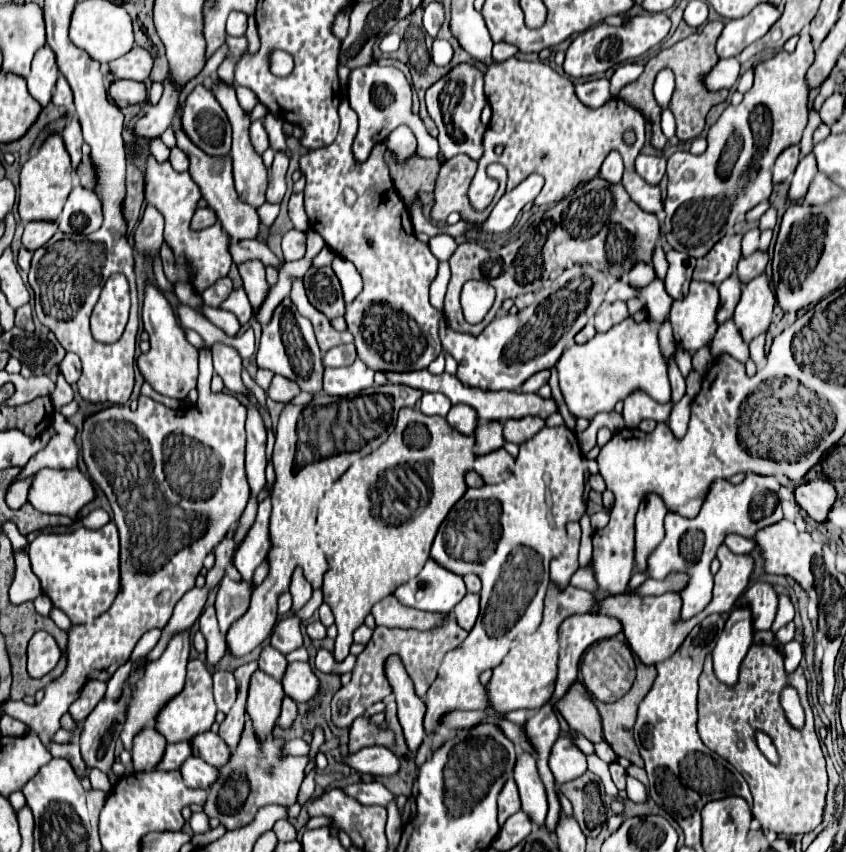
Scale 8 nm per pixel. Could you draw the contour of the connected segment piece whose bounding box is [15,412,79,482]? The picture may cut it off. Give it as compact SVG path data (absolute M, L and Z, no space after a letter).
M55 412L51 428L55 430L53 438L49 440L49 444L43 450L39 450L35 456L31 456L31 460L17 474L15 482L33 476L43 466L51 466L51 468L59 468L59 470L77 468L77 462L79 462L79 446L75 442L77 428L73 424L69 424L67 418L61 416L59 412Z

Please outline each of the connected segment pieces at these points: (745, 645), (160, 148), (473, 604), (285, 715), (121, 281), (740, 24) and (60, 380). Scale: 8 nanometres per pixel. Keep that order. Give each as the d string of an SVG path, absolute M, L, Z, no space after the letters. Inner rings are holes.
M735 606L729 612L725 628L717 640L713 650L713 666L715 676L723 682L733 686L739 676L739 666L753 644L753 618L749 606Z
M157 136L157 138L151 138L149 142L147 142L147 148L149 148L149 152L157 158L157 160L167 160L169 158L169 148L163 144L163 140Z
M465 594L453 612L455 612L459 626L469 632L471 624L475 624L475 620L479 616L479 594Z
M285 696L285 698L283 698L283 704L281 704L279 724L281 724L283 728L289 728L291 722L293 722L293 718L295 718L295 714L297 714L297 706L295 706L295 702L293 702L289 696Z
M123 274L112 275L103 288L103 298L91 314L91 332L99 342L115 342L123 334L131 307L130 288Z
M759 4L757 8L751 10L751 14L747 14L747 18L729 20L717 40L717 56L719 58L739 56L743 48L765 36L779 16L781 16L779 10L771 8L771 4ZM725 34L733 46L725 46Z
M59 372L59 376L57 376L57 388L55 388L53 394L51 394L51 402L53 402L55 410L59 410L61 406L69 404L71 400L73 400L73 390L71 390L71 386L65 382L63 374Z

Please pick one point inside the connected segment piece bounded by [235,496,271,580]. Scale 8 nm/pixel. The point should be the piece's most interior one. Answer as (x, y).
(252, 551)

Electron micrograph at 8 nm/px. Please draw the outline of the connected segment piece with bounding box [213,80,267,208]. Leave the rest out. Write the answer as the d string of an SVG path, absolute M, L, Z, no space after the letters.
M219 80L219 88L215 88L215 98L217 102L221 104L221 108L225 110L225 114L233 120L231 126L233 126L233 148L231 148L231 158L233 158L233 178L235 178L235 190L239 194L239 198L247 204L251 204L253 208L259 208L265 204L265 190L267 190L267 168L263 166L263 160L259 154L255 154L255 150L251 148L251 142L249 142L249 114L241 110L239 102L237 102L237 96L235 96L235 90L233 88L227 88L227 84L223 84Z

